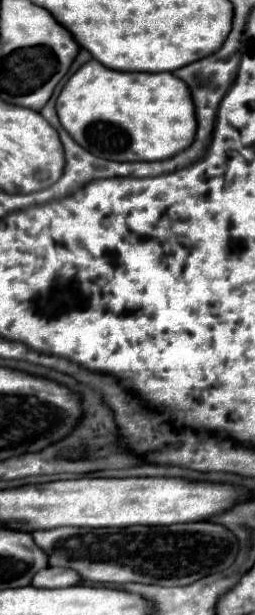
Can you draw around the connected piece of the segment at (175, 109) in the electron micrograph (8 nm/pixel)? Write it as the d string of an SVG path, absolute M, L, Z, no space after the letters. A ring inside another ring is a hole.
M91 59L79 67L55 103L63 129L83 149L111 161L161 161L193 143L197 119L187 85L171 73L113 71Z

